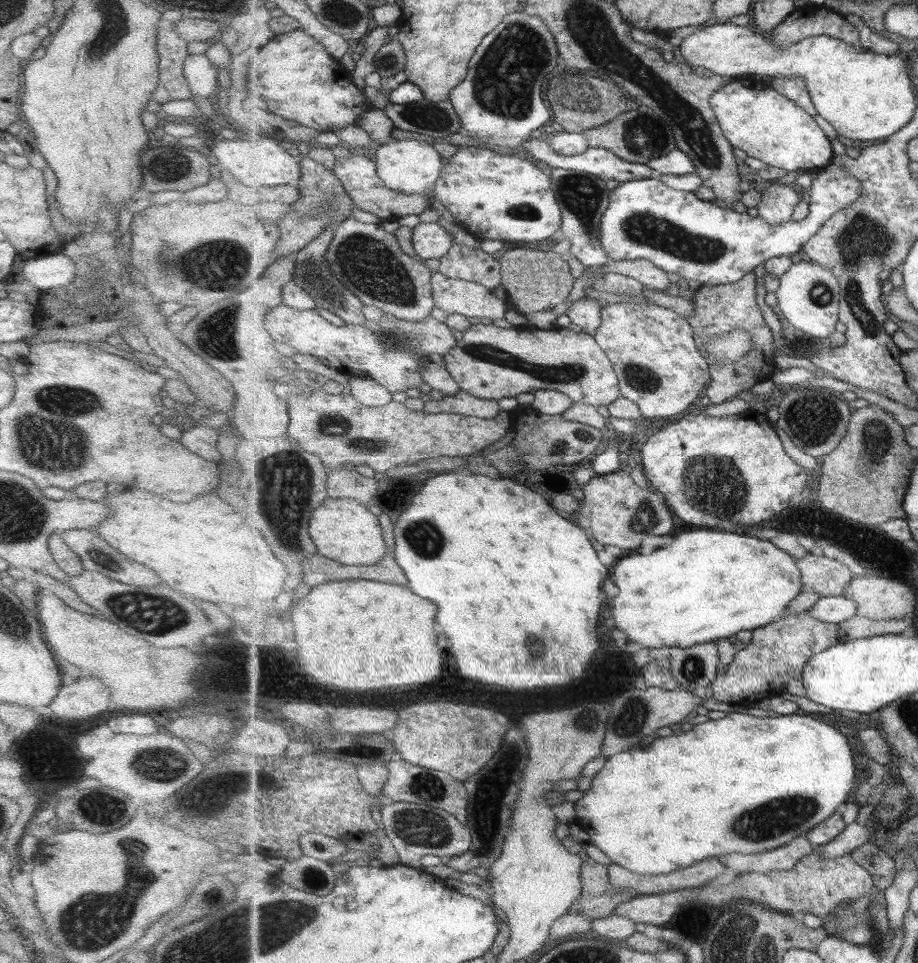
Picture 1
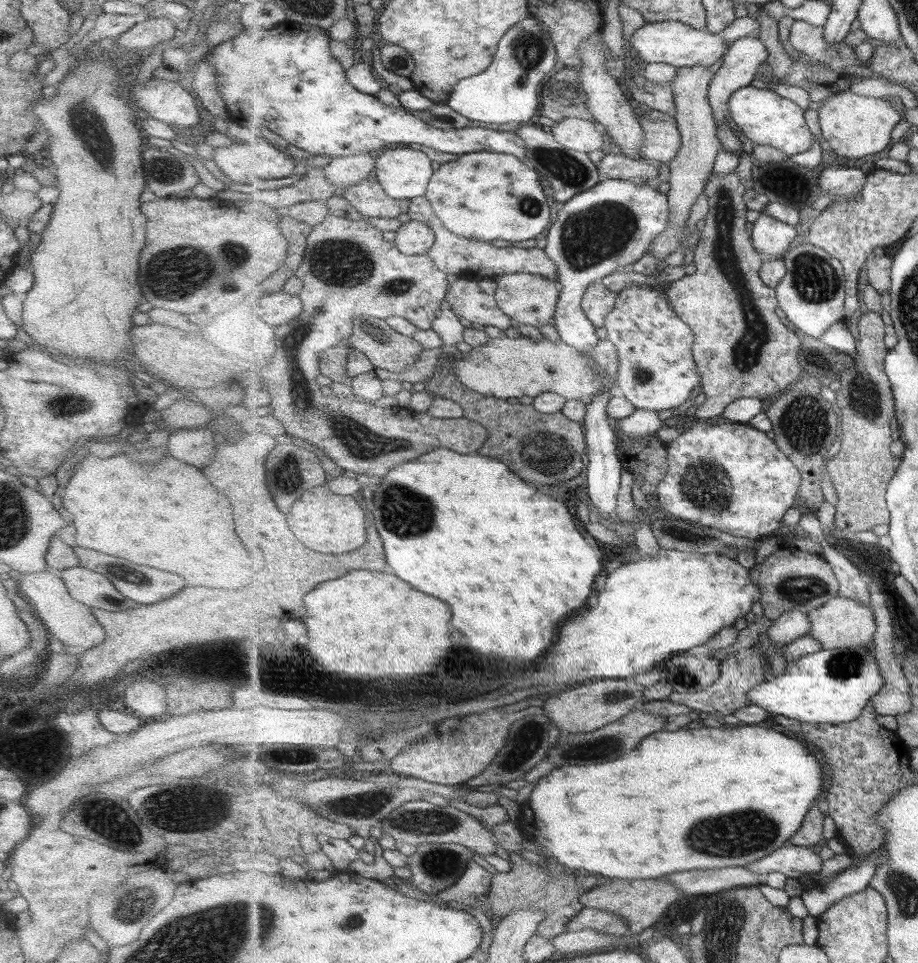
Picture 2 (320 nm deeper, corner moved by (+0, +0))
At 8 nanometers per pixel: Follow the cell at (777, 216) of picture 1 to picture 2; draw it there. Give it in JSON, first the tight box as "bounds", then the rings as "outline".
{"bounds":[751,212,797,259],"outline":[[[763,212],[753,223],[751,235],[759,254],[766,259],[781,259],[795,242],[797,230],[793,225]]]}

